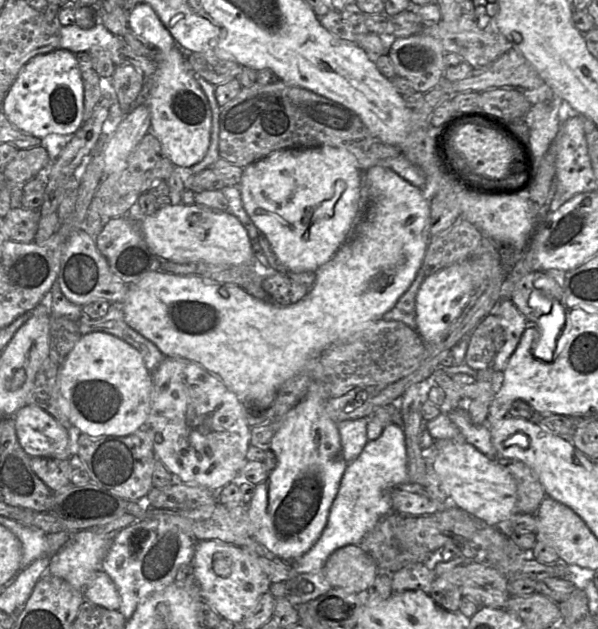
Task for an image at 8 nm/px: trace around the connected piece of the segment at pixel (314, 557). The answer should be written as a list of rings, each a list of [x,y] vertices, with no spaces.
[[[391,423],[384,427],[379,438],[368,441],[361,454],[348,464],[330,509],[327,525],[310,550],[294,560],[296,572],[321,574],[328,558],[336,550],[347,545],[360,545],[378,521],[393,512],[390,491],[399,484],[410,482],[407,463],[404,430]]]

